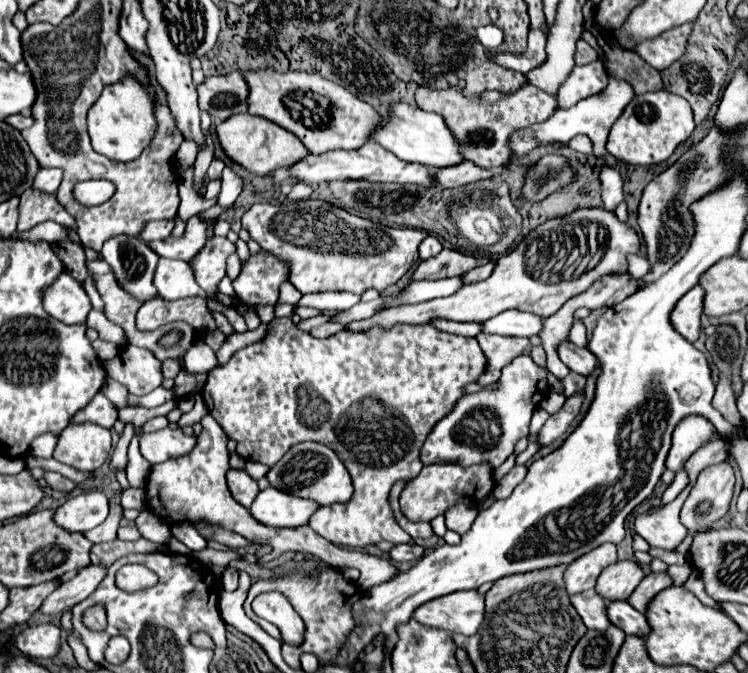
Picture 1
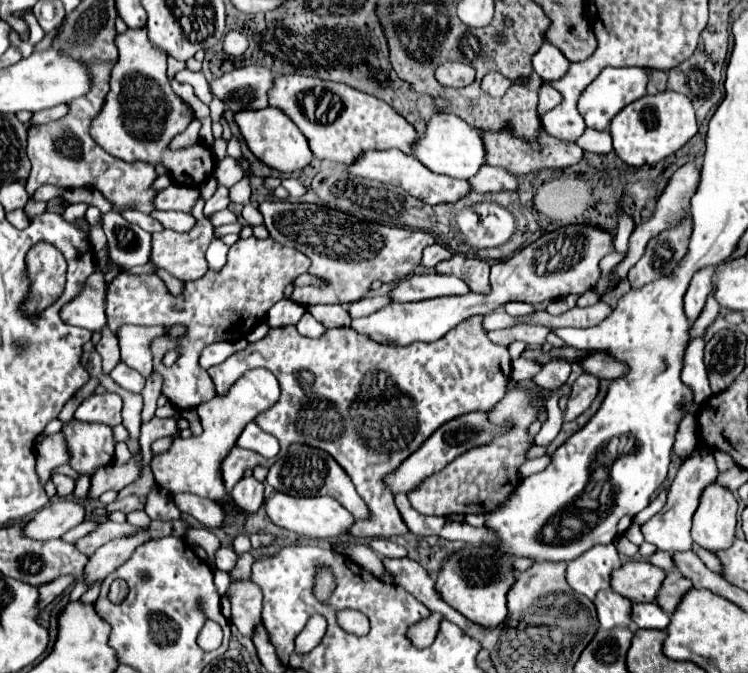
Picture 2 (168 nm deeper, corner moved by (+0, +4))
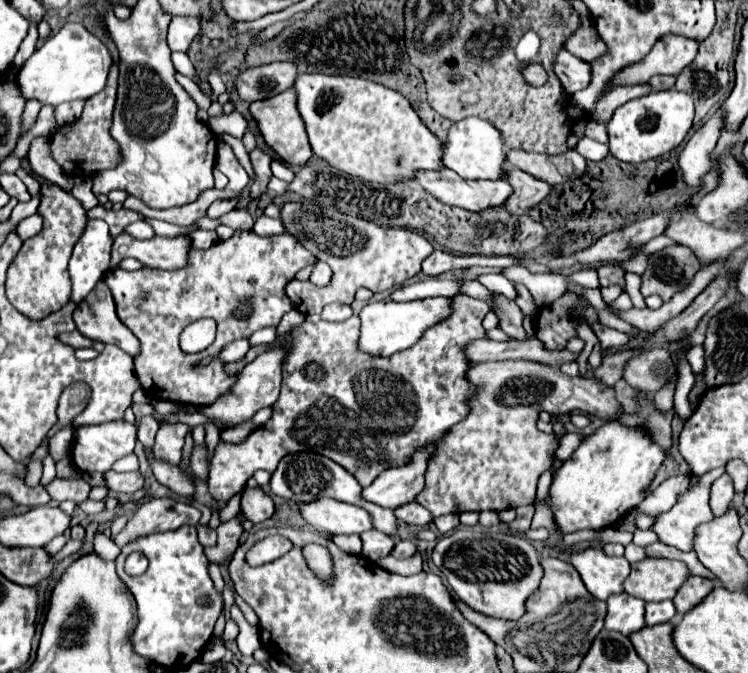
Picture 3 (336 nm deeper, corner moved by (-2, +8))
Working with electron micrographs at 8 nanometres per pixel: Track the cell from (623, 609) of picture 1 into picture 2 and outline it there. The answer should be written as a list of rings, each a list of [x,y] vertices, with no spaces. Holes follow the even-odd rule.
[[[655,602],[649,604],[633,604],[633,622],[639,628],[657,628],[665,630],[669,626],[669,616],[663,612],[663,608]]]

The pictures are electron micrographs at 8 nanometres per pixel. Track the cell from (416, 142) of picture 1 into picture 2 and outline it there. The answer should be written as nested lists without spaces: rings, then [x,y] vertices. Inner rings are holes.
[[[439,112],[429,120],[425,136],[421,136],[419,144],[415,144],[415,156],[435,174],[445,174],[451,178],[471,178],[485,164],[483,136],[459,116]]]

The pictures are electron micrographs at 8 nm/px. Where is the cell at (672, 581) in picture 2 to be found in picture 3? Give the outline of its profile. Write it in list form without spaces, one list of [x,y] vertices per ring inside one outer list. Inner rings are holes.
[[[689,576],[685,584],[677,590],[677,596],[673,598],[673,604],[679,614],[689,612],[695,604],[699,604],[709,592],[713,590],[713,582],[701,576]]]

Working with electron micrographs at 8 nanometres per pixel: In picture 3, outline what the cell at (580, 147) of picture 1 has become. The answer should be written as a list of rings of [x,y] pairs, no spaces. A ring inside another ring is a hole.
[[[589,122],[587,124],[587,130],[585,130],[585,136],[597,140],[597,142],[607,142],[607,126],[605,124],[597,124],[597,122]]]

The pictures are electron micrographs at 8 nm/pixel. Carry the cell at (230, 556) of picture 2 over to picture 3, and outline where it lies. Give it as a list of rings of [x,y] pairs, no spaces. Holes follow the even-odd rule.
[[[197,526],[197,532],[199,532],[199,542],[203,546],[213,546],[217,542],[217,534],[215,530],[207,528],[207,526]]]

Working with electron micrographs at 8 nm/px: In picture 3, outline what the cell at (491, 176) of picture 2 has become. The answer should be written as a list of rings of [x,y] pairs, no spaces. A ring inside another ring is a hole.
[[[509,168],[505,182],[509,182],[513,188],[513,196],[509,196],[509,200],[505,202],[505,208],[511,214],[525,214],[527,208],[539,204],[551,190],[549,184],[533,178],[527,172],[521,172],[519,168]]]

